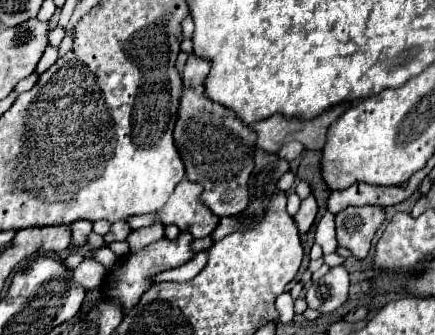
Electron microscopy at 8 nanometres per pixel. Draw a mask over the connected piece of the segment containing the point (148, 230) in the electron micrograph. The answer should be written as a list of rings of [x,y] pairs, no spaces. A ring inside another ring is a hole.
[[[156,220],[156,222],[150,224],[150,226],[132,230],[126,240],[129,244],[130,252],[138,252],[138,250],[142,250],[144,246],[156,242],[156,240],[162,238],[162,236],[164,236],[164,226],[162,226],[162,222]]]

